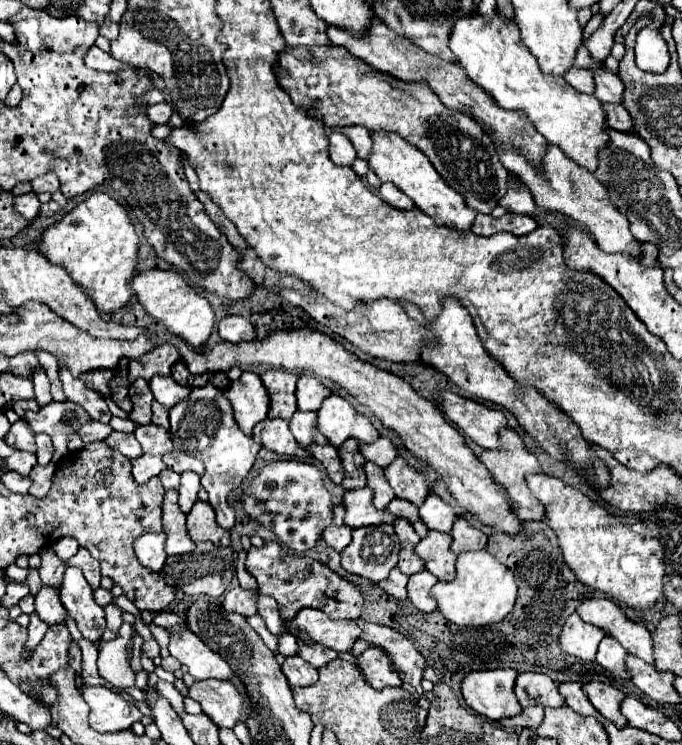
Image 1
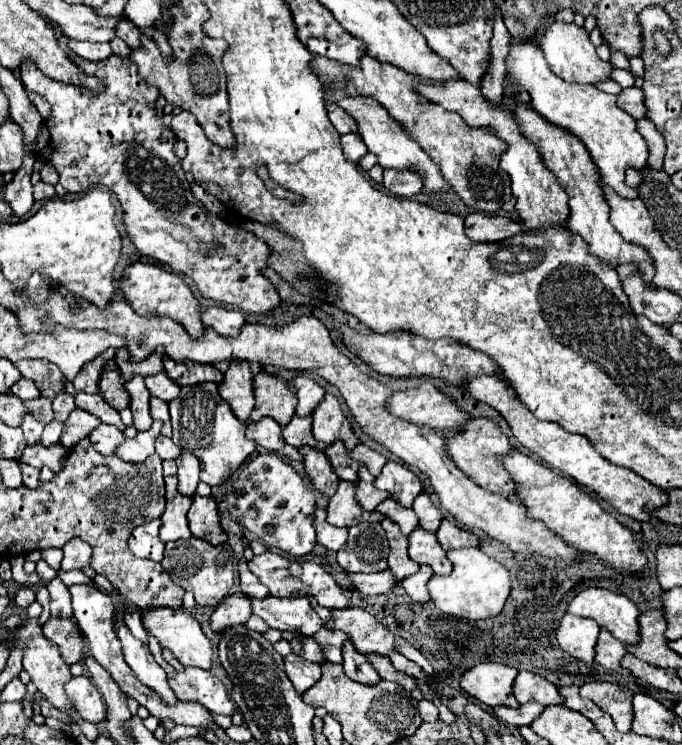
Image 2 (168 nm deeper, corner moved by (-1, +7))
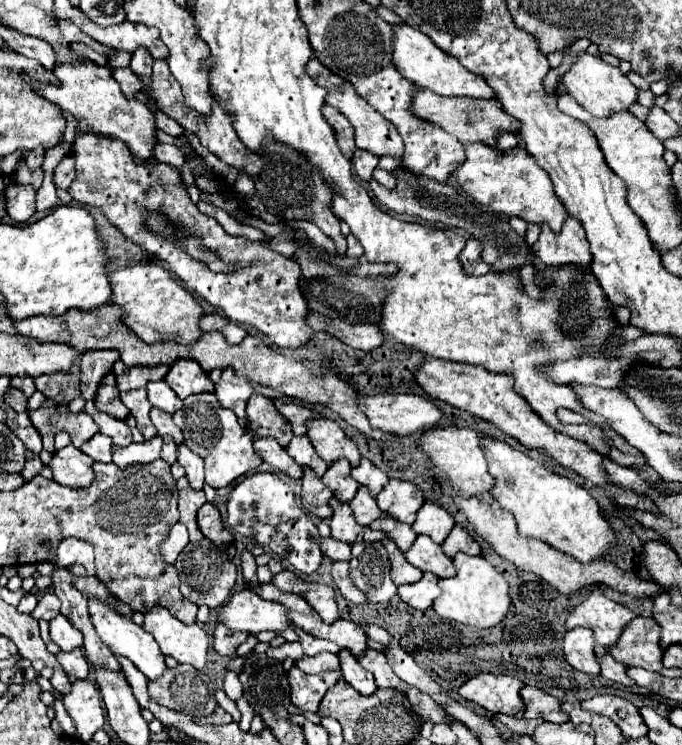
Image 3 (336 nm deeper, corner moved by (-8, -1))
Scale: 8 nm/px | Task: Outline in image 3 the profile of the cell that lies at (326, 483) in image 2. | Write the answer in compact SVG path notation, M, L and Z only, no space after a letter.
M304 467L302 477L302 505L320 517L330 517L332 509L328 505L328 499L332 499L332 491L324 487L322 479L316 475L316 471L310 471L310 467Z

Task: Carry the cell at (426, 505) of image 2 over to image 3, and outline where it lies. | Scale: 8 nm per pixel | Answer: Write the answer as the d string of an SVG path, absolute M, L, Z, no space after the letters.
M424 503L418 519L414 521L412 529L420 535L428 535L430 539L434 539L434 543L444 543L444 539L448 537L448 533L454 527L454 519L448 511L444 511L440 505L436 503Z

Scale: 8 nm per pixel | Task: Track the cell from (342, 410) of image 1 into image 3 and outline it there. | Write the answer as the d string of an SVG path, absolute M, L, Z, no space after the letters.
M320 417L320 419L310 419L306 427L308 427L308 433L306 433L308 439L312 441L316 453L324 461L332 463L340 457L346 457L352 467L360 463L360 453L356 443L346 437L346 433L338 427L336 421Z

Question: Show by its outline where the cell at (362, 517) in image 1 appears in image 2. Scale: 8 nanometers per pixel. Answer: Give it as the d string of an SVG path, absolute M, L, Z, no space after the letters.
M341 481L337 493L329 499L327 505L327 523L335 527L353 527L361 521L361 507L355 501L355 485Z

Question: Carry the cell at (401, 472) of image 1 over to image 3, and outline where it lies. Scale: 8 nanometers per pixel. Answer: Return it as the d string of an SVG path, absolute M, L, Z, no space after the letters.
M390 479L388 485L376 497L378 507L392 515L398 521L412 525L416 521L416 513L424 503L424 493L410 481Z

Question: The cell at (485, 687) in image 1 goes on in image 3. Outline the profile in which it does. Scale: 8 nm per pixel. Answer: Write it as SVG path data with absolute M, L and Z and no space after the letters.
M482 673L468 679L460 687L460 695L468 701L478 703L490 713L506 713L512 717L524 717L524 703L520 697L520 689L524 687L522 681L510 675L494 675Z

